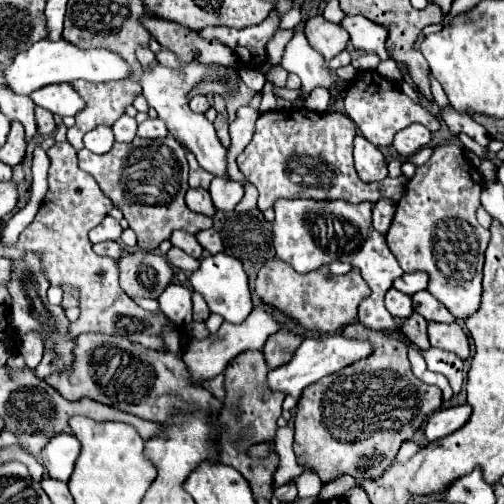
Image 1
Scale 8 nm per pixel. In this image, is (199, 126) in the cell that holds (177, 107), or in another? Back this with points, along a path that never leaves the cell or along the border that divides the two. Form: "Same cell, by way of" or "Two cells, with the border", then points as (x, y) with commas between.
Same cell, by way of (187, 120)

